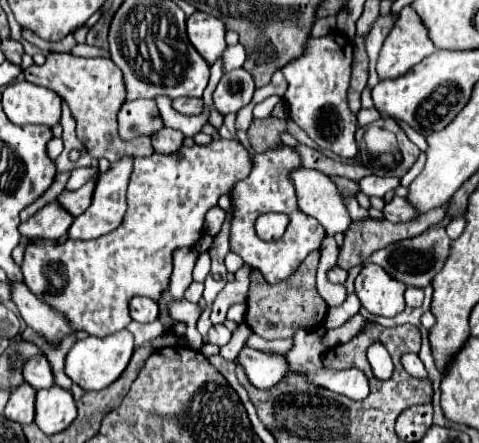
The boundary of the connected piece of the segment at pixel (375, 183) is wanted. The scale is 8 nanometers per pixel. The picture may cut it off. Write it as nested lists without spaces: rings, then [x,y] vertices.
[[[369,175],[369,177],[363,177],[359,181],[359,187],[361,187],[361,191],[367,197],[371,197],[371,195],[383,197],[387,191],[393,191],[397,185],[399,185],[399,179],[397,177],[377,177],[377,175]]]

